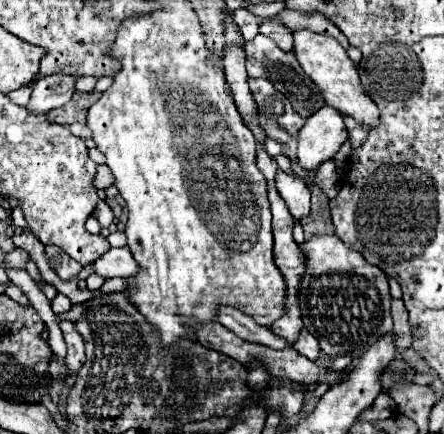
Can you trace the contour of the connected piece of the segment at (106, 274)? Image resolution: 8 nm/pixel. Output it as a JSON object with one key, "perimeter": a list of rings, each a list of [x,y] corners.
{"perimeter":[[[128,247],[110,249],[94,263],[94,273],[102,279],[114,279],[114,277],[134,277],[140,271],[136,259],[132,257]]]}

